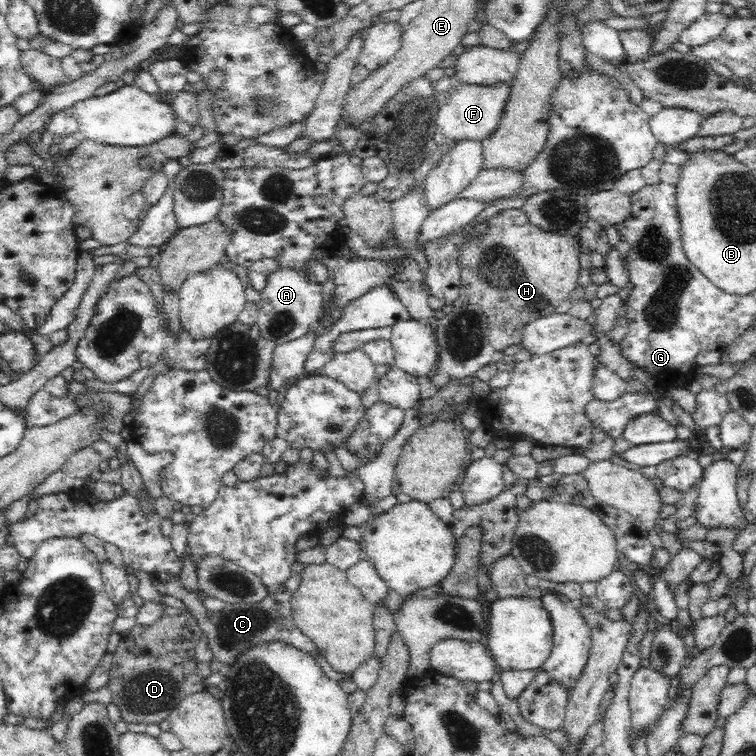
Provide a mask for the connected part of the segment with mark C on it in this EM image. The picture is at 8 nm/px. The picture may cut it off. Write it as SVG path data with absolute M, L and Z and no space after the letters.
M160 573L157 575L150 575L151 582L155 588L168 596L174 596L178 600L182 600L186 605L187 610L199 622L203 634L208 637L208 646L213 650L213 658L226 669L234 664L234 658L238 658L240 653L252 646L258 646L262 642L272 642L272 640L282 641L294 648L306 651L312 656L319 654L318 647L312 642L292 620L290 598L293 592L296 592L300 586L300 573L292 573L288 580L283 584L283 589L280 592L273 593L270 591L265 599L260 602L246 601L243 603L227 603L223 610L219 612L208 611L204 606L197 593L186 589L180 583L178 575L170 573Z

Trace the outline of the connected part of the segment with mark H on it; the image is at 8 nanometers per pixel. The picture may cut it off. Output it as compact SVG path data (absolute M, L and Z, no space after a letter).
M507 209L502 210L492 216L488 221L488 231L485 231L477 240L472 240L470 243L462 244L461 254L459 257L459 264L461 264L461 284L459 288L459 298L470 304L478 304L478 306L488 315L489 321L489 336L491 339L491 345L496 351L503 351L512 345L520 344L522 340L522 334L524 334L524 328L528 326L528 323L532 320L536 320L541 316L548 316L554 313L555 308L569 298L569 294L578 286L578 277L581 272L580 266L580 252L578 246L578 237L564 236L557 233L545 232L538 227L530 224L526 214L521 209Z

